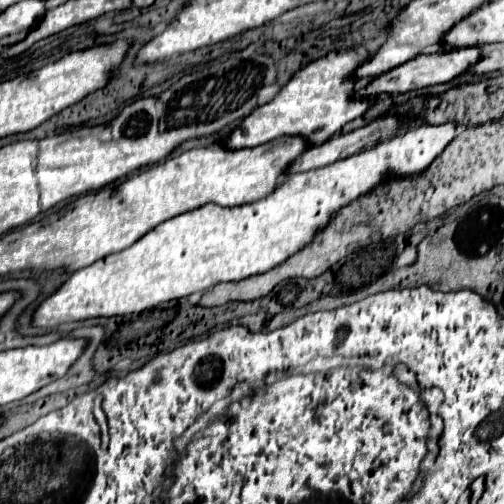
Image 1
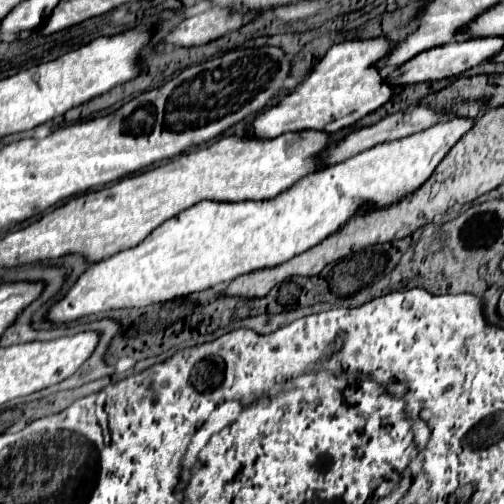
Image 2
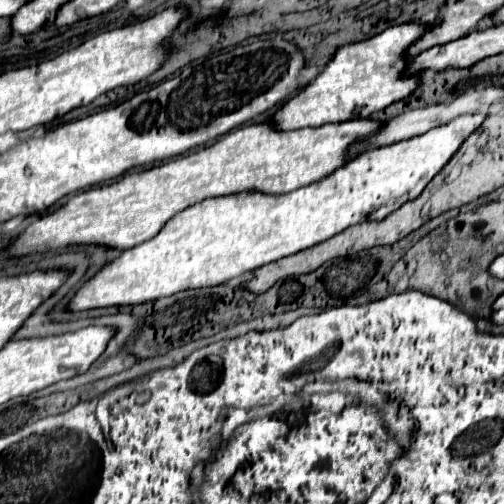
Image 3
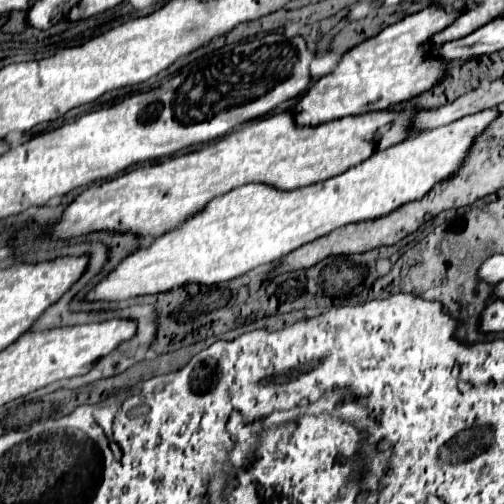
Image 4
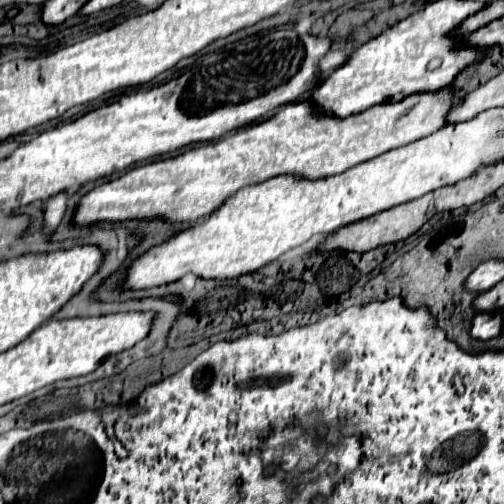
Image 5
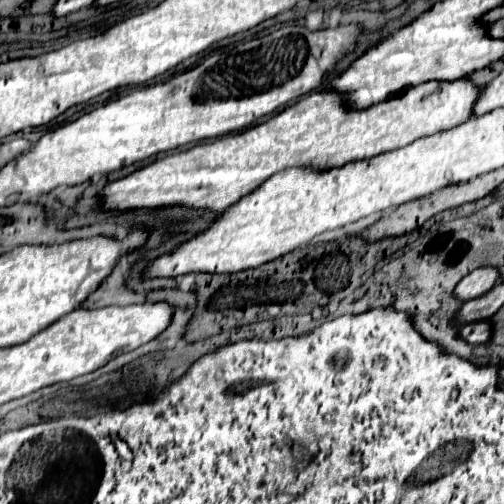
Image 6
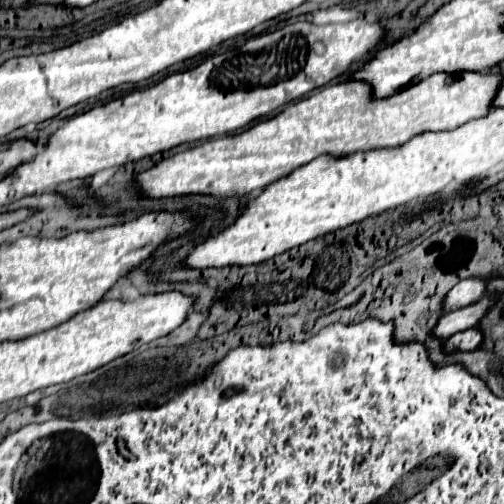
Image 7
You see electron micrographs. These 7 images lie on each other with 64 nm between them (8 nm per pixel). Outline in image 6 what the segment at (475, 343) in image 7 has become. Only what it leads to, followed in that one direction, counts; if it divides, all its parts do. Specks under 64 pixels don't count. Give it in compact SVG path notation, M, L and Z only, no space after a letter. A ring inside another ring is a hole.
M478 320L472 324L462 326L460 338L466 340L468 344L484 344L492 336L492 320Z

